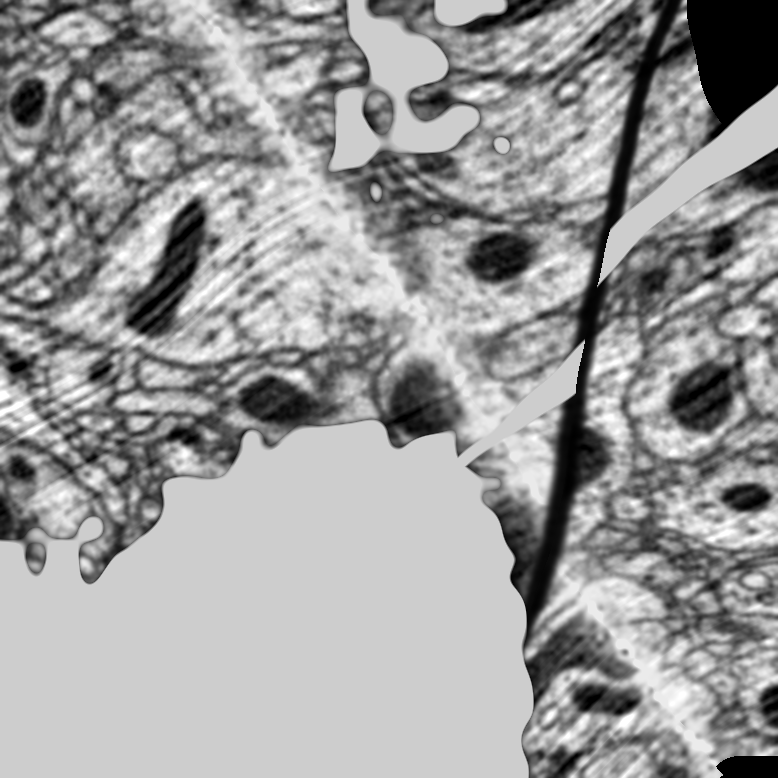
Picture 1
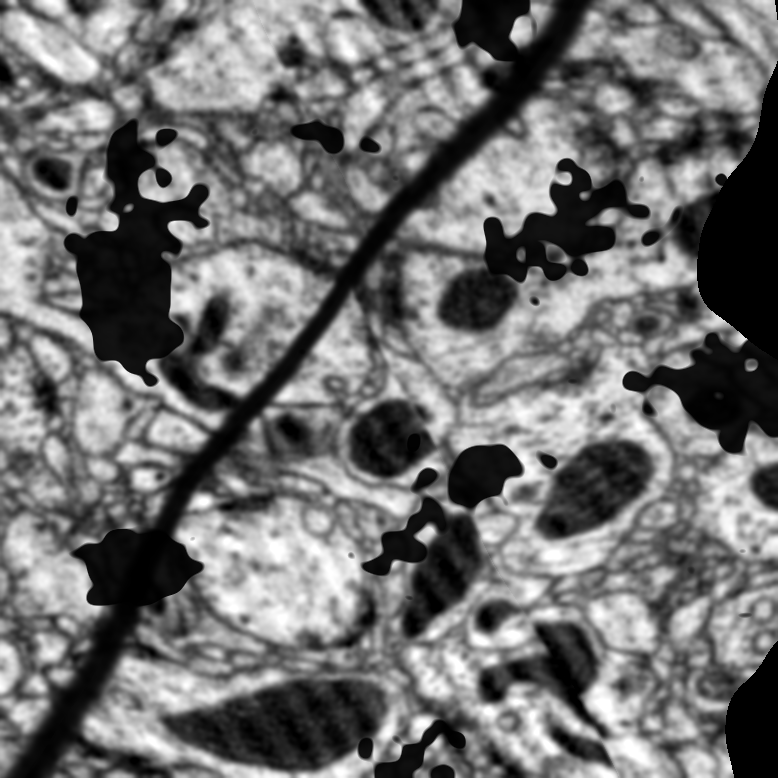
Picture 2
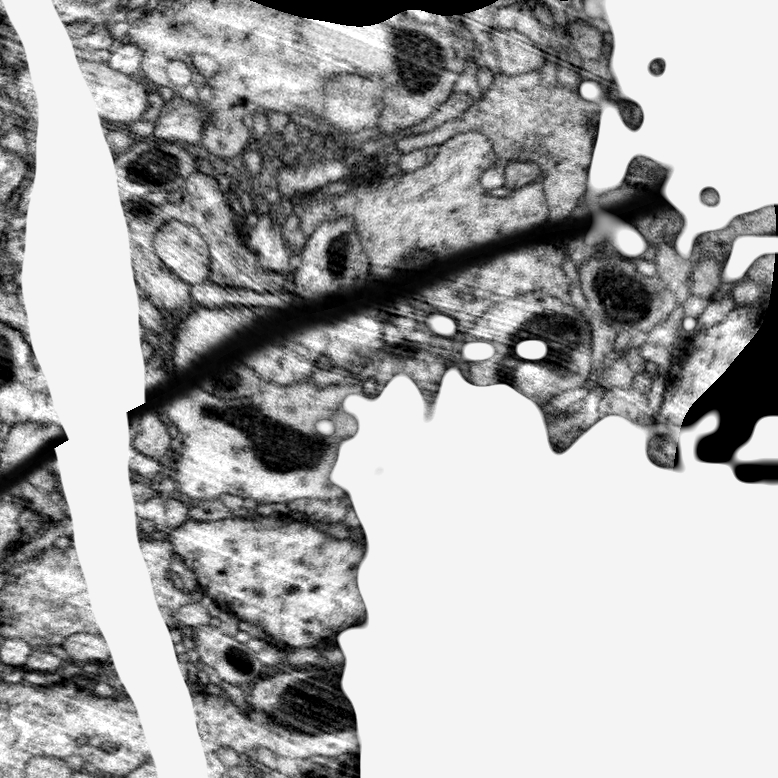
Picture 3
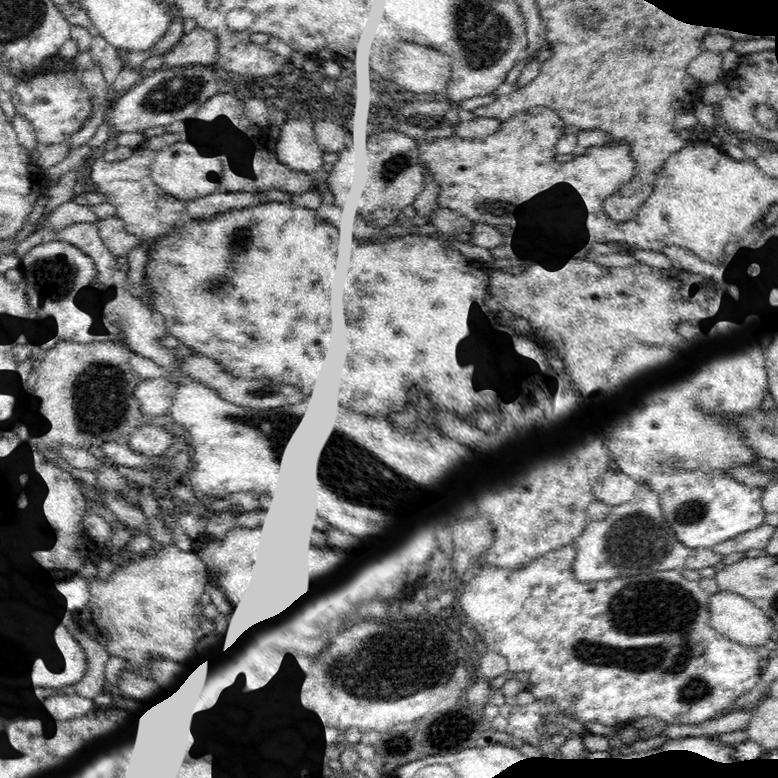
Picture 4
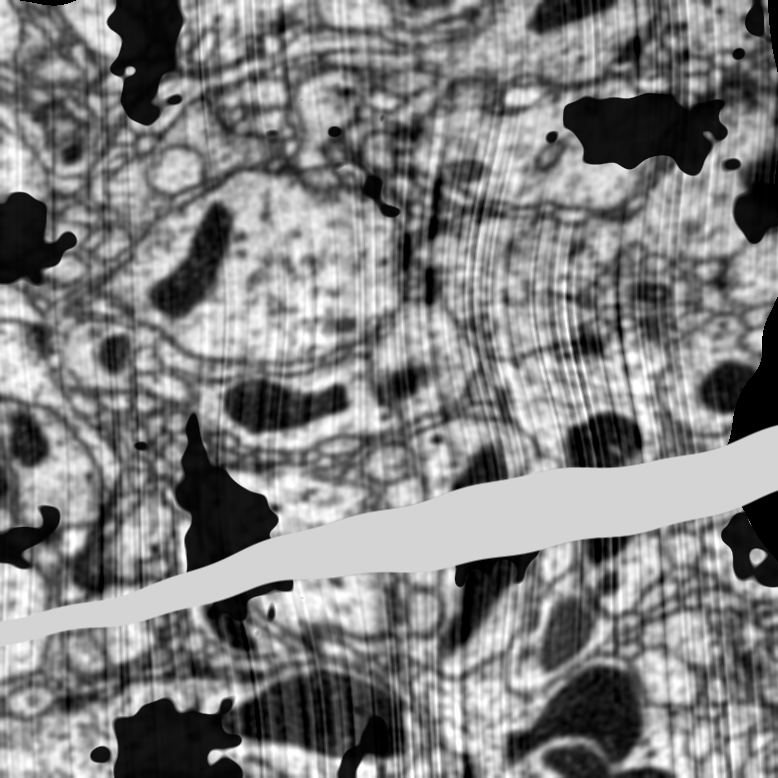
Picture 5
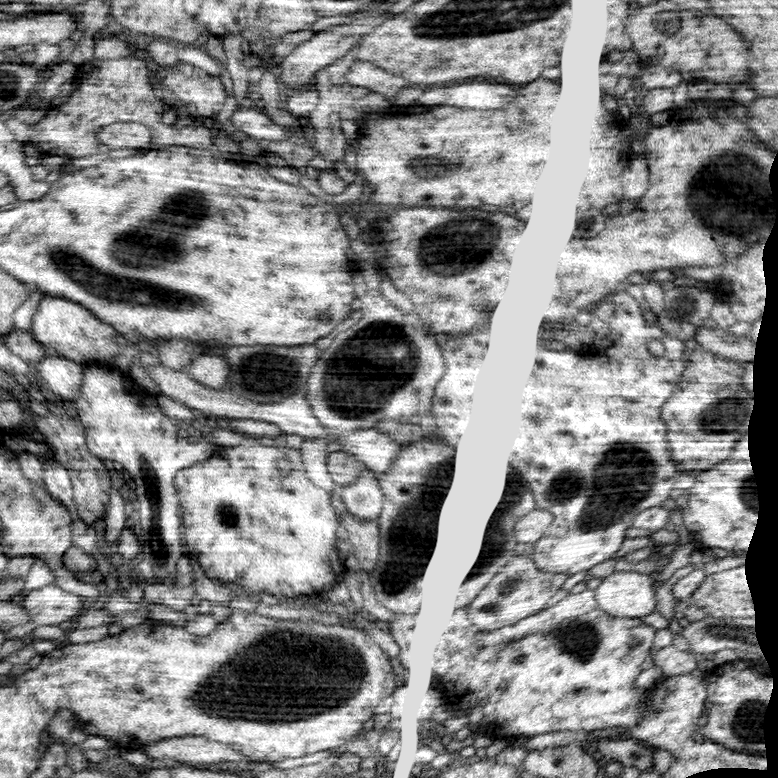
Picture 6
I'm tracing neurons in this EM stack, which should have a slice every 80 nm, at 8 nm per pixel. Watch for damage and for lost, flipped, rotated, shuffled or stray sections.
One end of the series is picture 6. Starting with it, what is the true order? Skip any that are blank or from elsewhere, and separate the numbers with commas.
6, 2, 1, 5, 4, 3

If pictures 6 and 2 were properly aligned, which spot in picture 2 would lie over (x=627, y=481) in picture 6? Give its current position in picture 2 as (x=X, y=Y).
(x=613, y=479)

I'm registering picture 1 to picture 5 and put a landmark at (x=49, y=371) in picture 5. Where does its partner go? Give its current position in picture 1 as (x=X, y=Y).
(x=33, y=405)

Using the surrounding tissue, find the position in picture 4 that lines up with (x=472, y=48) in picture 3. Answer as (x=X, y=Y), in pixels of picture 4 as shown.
(x=536, y=24)

